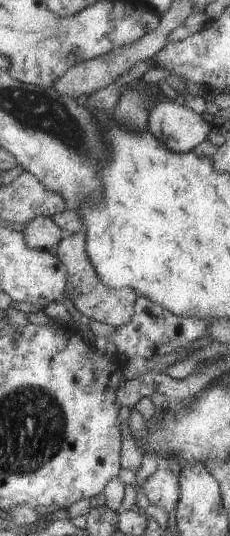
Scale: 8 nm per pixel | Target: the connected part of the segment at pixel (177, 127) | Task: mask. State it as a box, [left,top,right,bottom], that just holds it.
[149,100,210,153]

